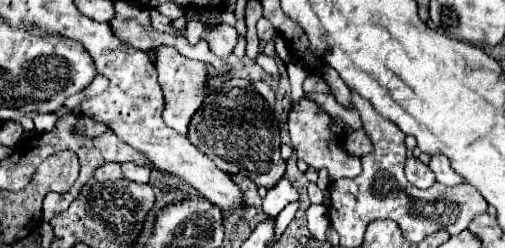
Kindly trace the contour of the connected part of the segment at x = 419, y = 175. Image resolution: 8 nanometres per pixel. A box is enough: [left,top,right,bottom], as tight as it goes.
[406,157,434,189]

